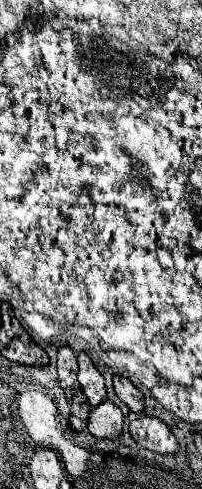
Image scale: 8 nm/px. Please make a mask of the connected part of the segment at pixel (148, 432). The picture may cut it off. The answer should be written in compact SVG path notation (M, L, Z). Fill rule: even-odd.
M139 416L129 424L129 432L137 444L159 454L177 452L177 440L165 422L153 416Z

